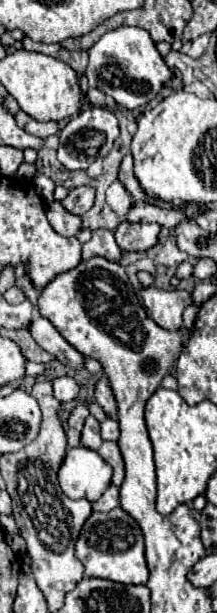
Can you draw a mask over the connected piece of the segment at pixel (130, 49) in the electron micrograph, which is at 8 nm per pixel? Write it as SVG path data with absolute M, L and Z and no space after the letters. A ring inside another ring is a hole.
M125 25L107 31L89 49L89 65L85 75L89 79L89 87L95 87L113 97L115 103L125 109L137 109L157 97L161 87L173 77L173 71L165 65L151 35L145 29Z

